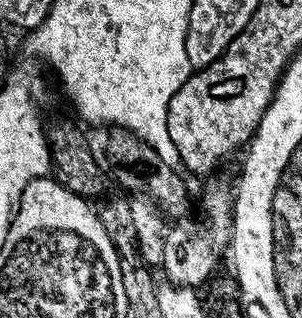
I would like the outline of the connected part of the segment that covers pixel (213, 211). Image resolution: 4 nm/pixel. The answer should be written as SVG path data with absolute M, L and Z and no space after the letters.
M218 181L202 193L202 209L206 212L206 229L185 229L182 223L169 230L164 239L164 255L161 272L166 272L165 280L172 285L182 285L185 289L197 290L214 273L222 252L227 252L232 241L234 227L234 193Z

